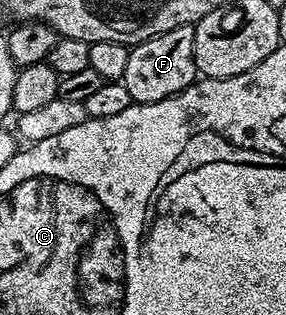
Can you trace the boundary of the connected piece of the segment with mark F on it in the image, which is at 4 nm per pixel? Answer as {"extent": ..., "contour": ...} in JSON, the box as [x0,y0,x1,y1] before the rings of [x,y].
{"extent":[122,25,198,103],"contour":[[[195,25],[170,28],[170,32],[162,32],[144,42],[137,42],[129,49],[122,81],[124,87],[130,91],[133,103],[166,100],[197,81],[198,71],[194,60],[195,31]]]}

